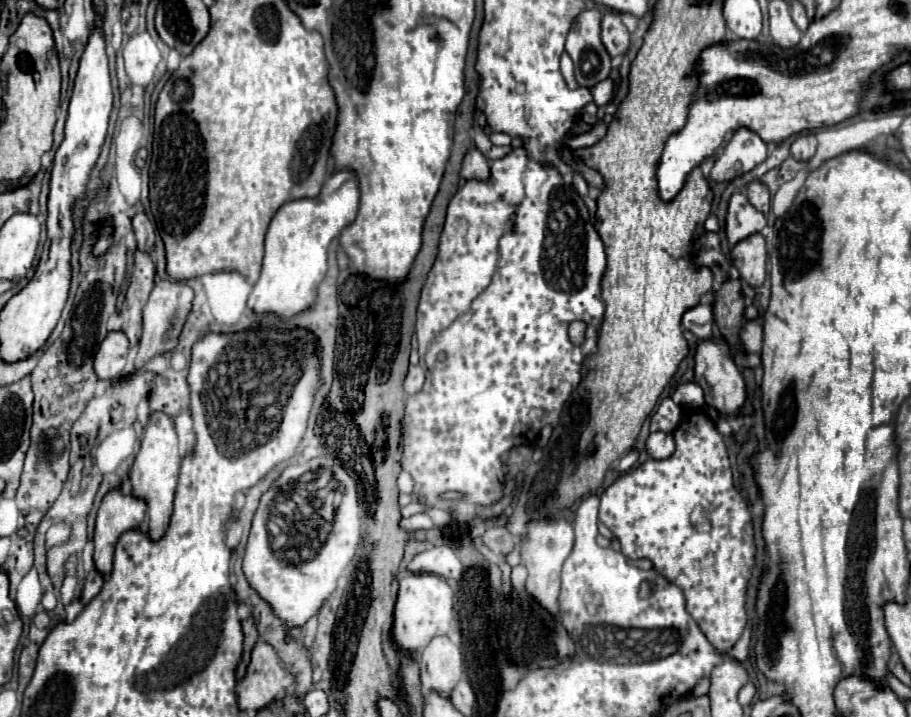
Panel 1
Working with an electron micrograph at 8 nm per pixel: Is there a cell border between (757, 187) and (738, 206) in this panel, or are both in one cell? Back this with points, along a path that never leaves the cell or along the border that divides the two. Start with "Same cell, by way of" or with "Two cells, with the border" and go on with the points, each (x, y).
Two cells, with the border (744, 190), (750, 204), (757, 211), (768, 216)

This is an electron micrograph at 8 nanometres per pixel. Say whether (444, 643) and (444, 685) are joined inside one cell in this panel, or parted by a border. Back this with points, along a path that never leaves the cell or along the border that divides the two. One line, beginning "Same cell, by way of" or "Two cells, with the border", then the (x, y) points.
Same cell, by way of (446, 664)

